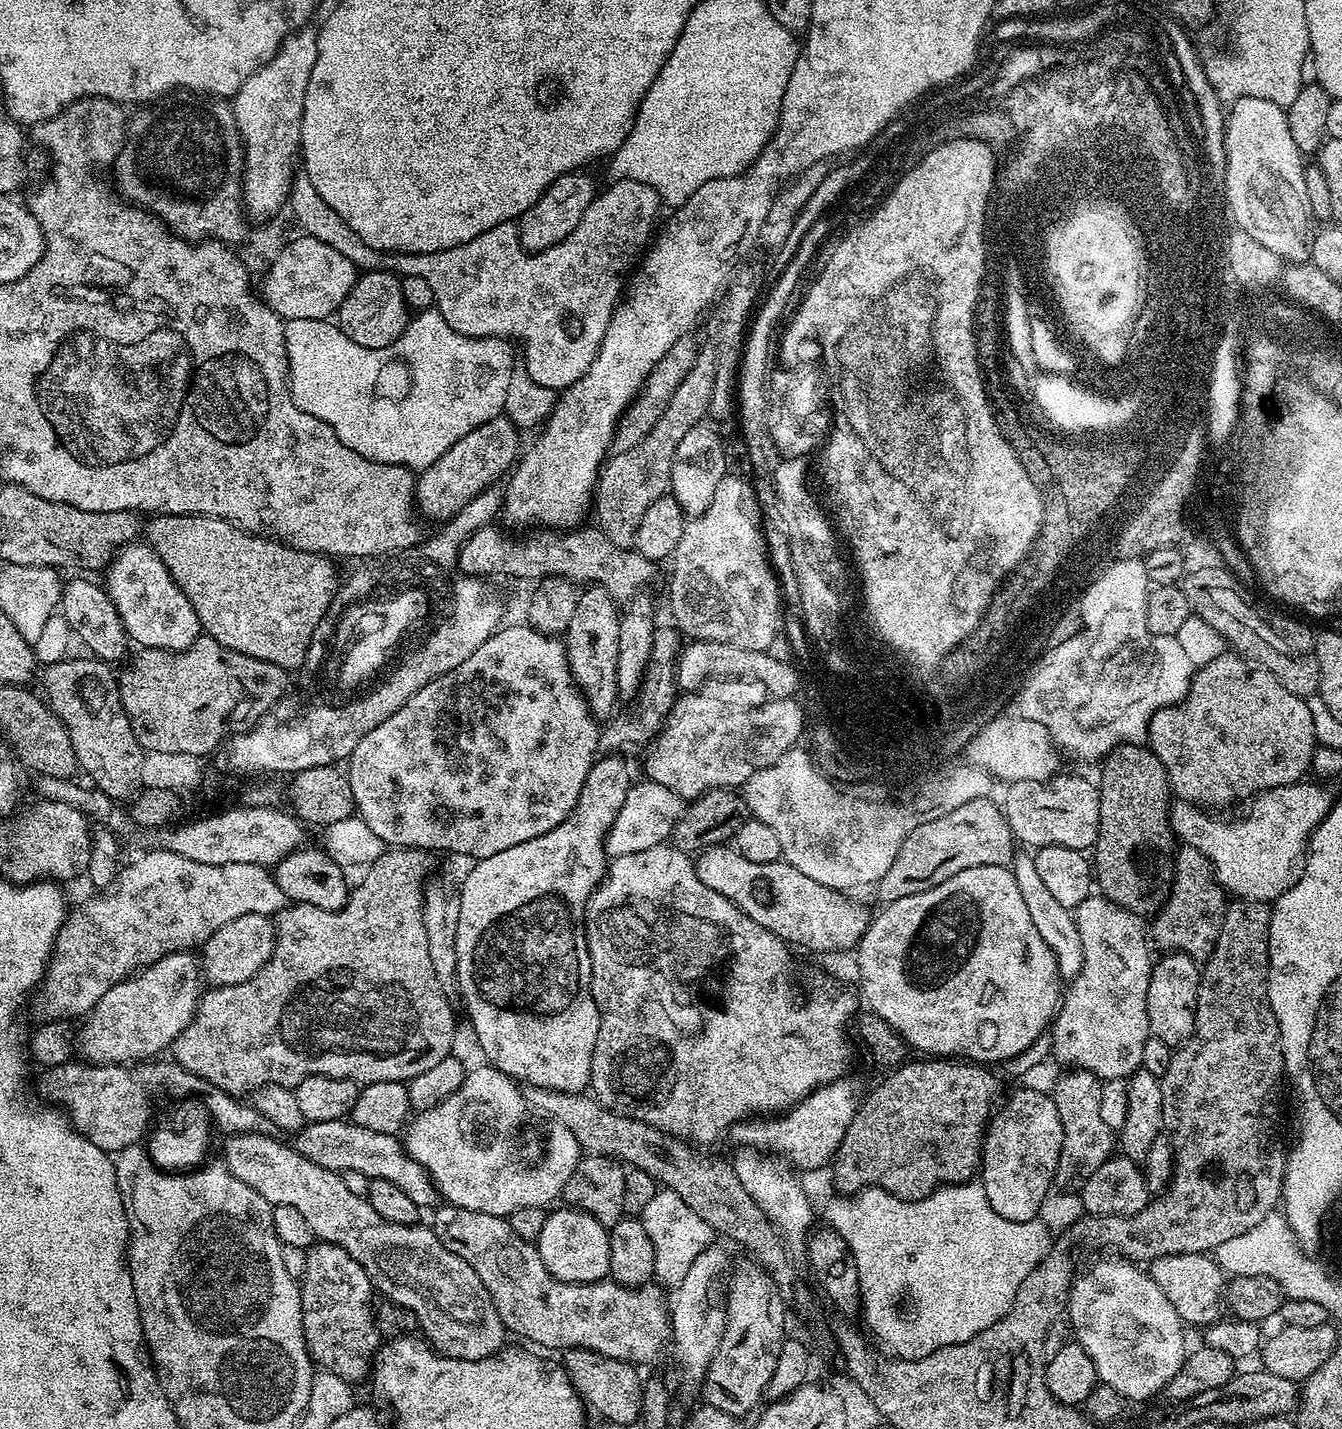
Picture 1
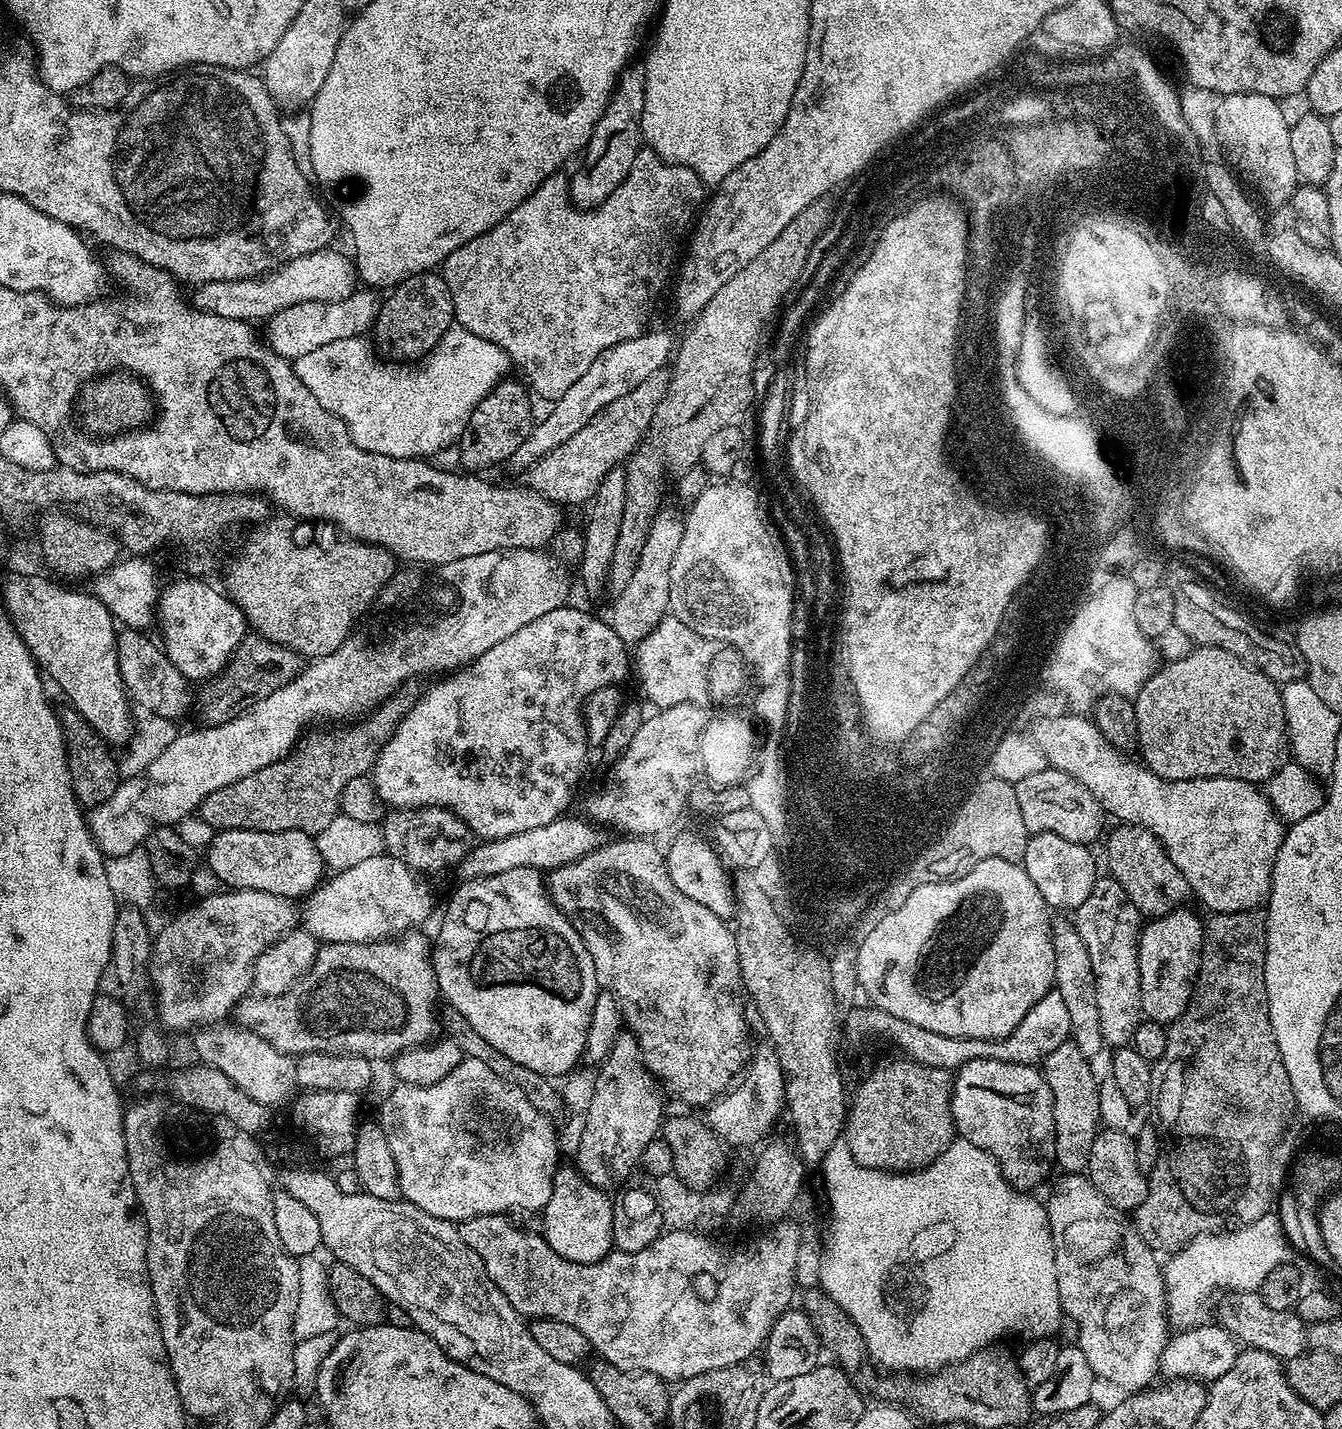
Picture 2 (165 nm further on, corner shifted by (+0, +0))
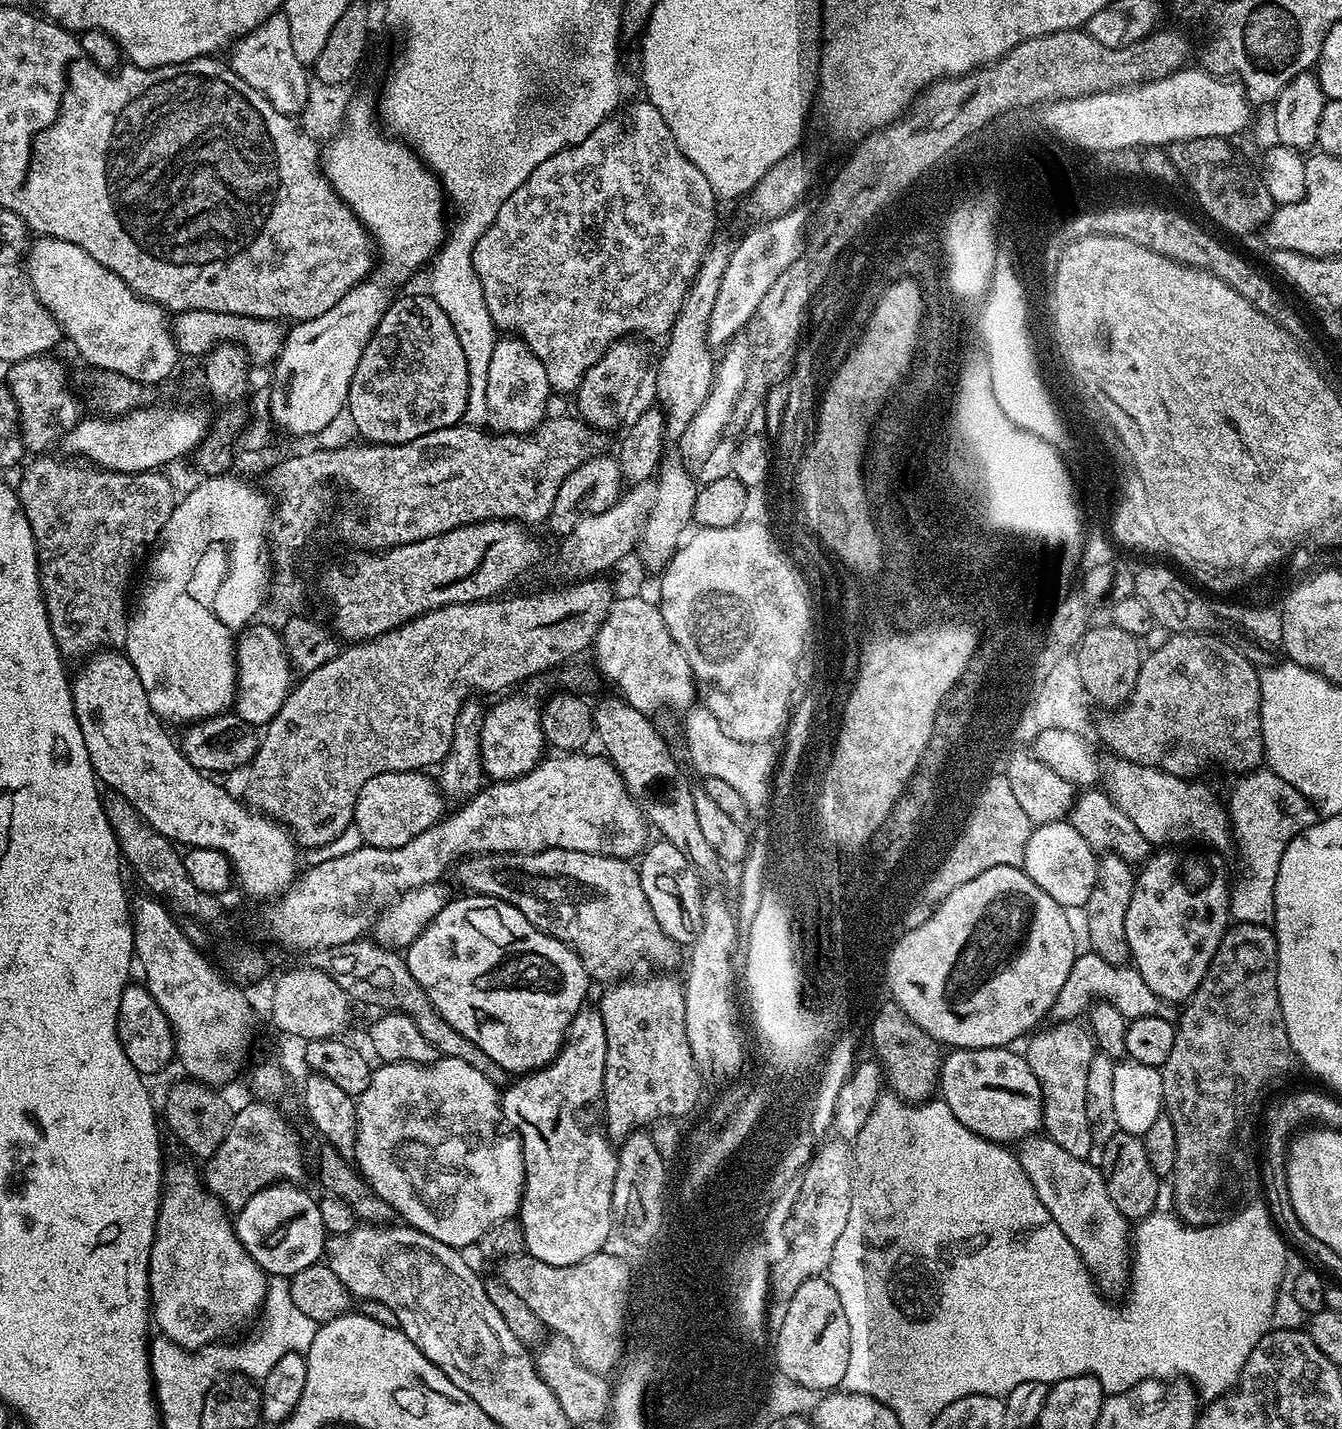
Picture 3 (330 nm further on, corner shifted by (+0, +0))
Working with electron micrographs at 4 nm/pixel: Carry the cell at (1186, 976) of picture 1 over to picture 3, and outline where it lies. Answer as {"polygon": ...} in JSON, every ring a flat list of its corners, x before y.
{"polygon":[[1156,850,1136,872,1134,894,1126,909,1126,942,1134,967,1158,998,1188,1001,1230,927,1230,882,1220,856,1199,860,1183,856,1180,850]]}

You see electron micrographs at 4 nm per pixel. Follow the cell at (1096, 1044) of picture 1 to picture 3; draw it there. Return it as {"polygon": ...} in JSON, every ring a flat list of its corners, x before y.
{"polygon":[[1104,854,1096,866,1096,881,1086,905,1088,912,1087,947,1097,952,1107,964,1123,965,1130,953,1126,942,1126,909,1130,906,1130,894,1134,894,1136,872,1121,856]]}

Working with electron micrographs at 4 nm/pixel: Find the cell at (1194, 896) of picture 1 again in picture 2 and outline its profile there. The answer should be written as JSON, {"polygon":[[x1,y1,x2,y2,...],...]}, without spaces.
{"polygon":[[1123,822,1115,825,1116,829,1103,841,1104,860,1108,863,1107,875,1126,890,1126,898,1134,902,1134,906,1140,912,1141,917,1155,918,1164,916,1173,908,1183,905,1184,899,1189,899,1190,893,1186,878,1170,862,1162,842,1148,828,1137,824,1126,824]]}

